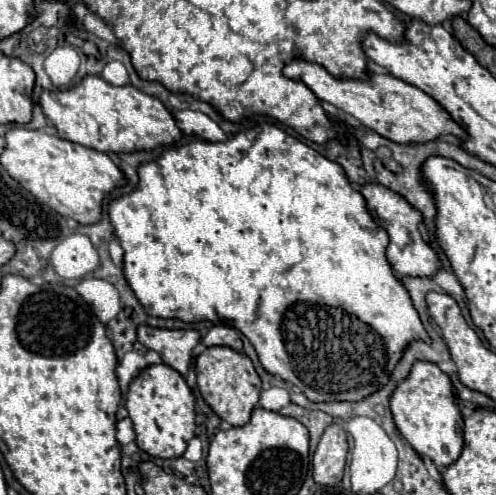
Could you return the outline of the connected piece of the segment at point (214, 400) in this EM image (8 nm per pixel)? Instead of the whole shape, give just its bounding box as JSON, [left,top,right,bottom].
[195,346,261,426]

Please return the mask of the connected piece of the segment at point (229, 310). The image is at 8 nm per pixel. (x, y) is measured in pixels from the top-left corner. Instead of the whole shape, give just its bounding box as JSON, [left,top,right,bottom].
[109,122,425,402]

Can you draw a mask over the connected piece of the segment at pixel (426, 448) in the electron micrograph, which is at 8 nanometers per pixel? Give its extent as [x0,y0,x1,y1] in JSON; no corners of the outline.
[389,360,463,468]

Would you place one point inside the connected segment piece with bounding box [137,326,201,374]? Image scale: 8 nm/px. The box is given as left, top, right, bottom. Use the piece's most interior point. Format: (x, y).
(176, 346)

